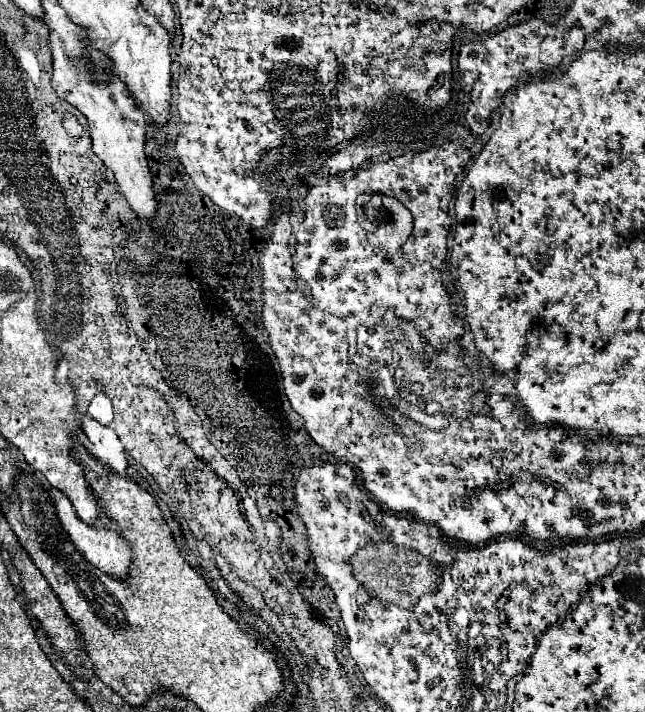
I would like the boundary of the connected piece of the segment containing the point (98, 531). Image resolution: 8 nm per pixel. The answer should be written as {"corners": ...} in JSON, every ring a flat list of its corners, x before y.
{"corners":[[54,490,54,494,50,494,52,500,54,500,54,506,56,506,56,512,58,512,58,518,64,526,64,530,68,532,68,536,72,538,72,542,78,546,78,550,84,554,84,558,88,558,88,562,96,568,102,568,118,578,124,578,128,574,128,568,130,568,130,546,126,544,126,540,122,540,114,530,108,530,108,528,102,528,102,526,86,526,76,514,74,514,74,508,70,504,70,500]]}

